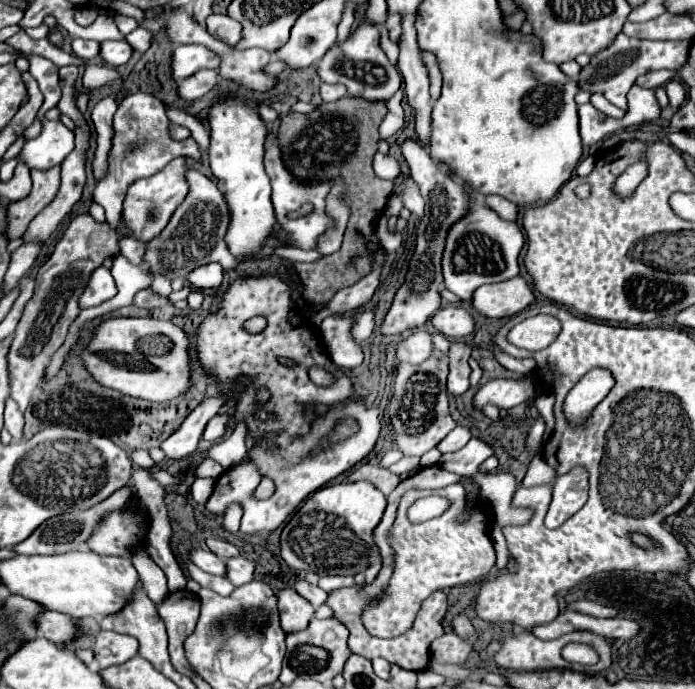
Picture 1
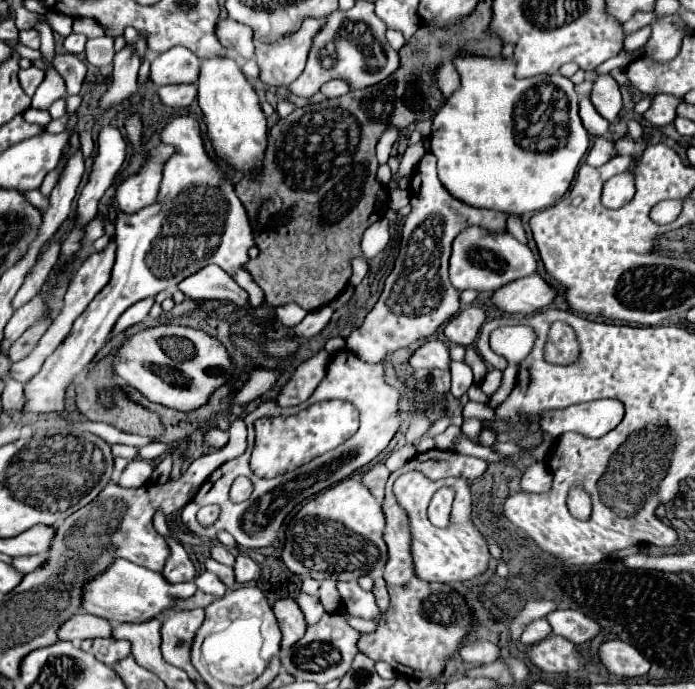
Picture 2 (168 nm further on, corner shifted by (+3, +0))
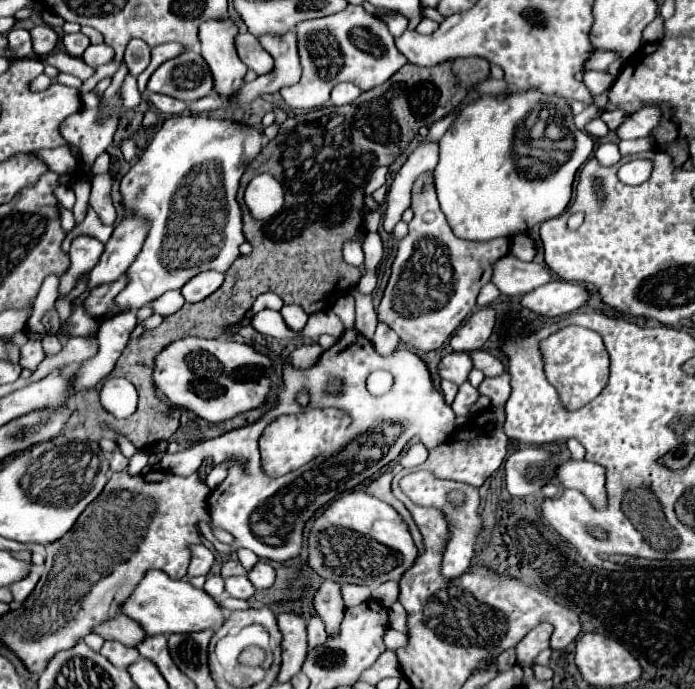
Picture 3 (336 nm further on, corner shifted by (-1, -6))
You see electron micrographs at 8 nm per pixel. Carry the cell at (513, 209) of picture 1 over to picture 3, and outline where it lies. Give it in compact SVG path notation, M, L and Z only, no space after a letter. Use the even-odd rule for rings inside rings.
M517 235L515 239L511 239L509 255L519 257L521 261L533 261L535 247L533 247L533 241L529 239L529 235Z

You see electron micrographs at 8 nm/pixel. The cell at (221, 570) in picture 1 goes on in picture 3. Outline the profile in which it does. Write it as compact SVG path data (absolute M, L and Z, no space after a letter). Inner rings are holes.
M245 575L243 577L229 577L229 579L225 579L225 591L231 597L237 597L237 599L249 599L249 597L255 595L255 587Z

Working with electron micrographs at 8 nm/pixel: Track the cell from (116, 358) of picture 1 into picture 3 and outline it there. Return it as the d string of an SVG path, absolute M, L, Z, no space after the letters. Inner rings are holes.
M185 337L167 345L157 355L153 379L171 405L189 409L205 421L221 423L263 407L273 385L273 375L273 359L251 345Z

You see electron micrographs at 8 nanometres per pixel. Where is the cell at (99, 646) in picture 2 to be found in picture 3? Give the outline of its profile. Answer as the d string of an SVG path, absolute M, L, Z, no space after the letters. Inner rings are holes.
M105 641L105 645L101 647L101 655L105 655L119 669L127 669L141 657L135 647L127 647L119 641Z

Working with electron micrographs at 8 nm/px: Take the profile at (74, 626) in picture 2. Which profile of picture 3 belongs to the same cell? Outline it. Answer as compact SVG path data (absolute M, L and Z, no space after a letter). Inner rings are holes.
M119 615L95 627L95 633L99 633L107 641L121 641L127 647L137 647L147 637L139 623L133 623L133 619L127 619L127 615Z

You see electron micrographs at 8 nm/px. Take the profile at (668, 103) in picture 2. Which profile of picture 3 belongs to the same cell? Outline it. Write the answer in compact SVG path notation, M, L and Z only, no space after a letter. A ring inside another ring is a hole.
M643 109L631 117L627 117L619 129L615 131L619 139L637 139L637 137L647 137L655 123L659 121L659 113L655 109Z

